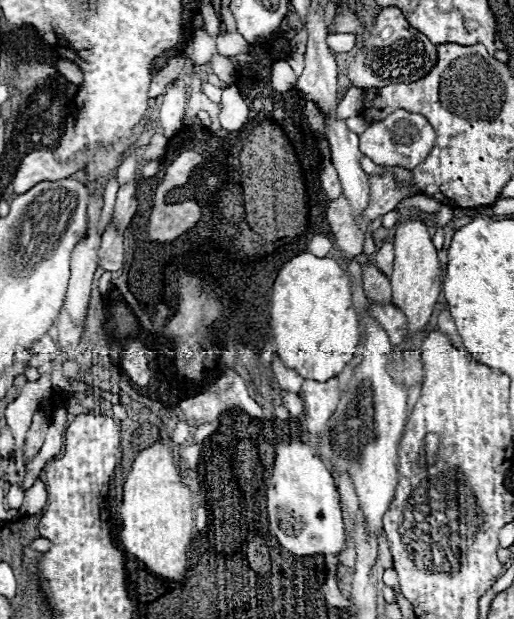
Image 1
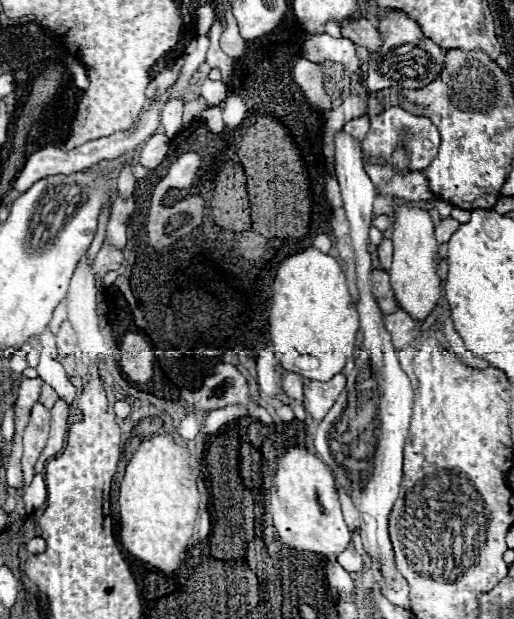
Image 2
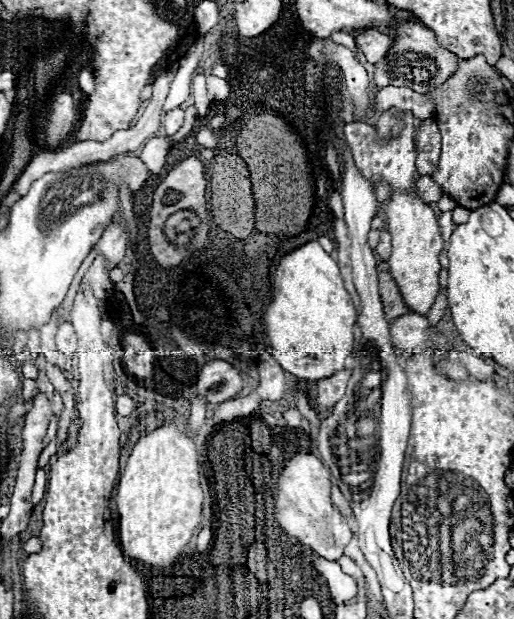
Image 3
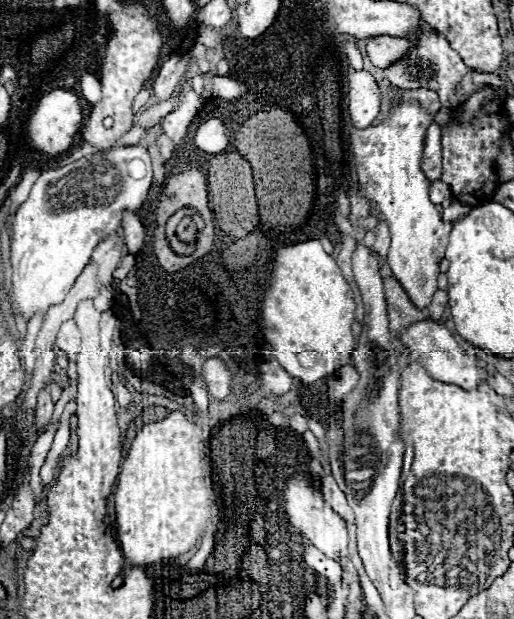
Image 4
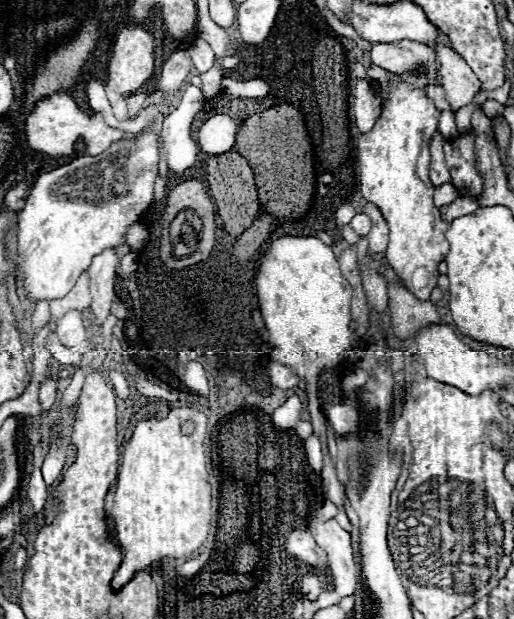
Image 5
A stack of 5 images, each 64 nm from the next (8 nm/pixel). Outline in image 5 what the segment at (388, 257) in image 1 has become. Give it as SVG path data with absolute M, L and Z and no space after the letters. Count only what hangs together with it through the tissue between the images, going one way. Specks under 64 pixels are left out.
M366 202L362 208L364 208L362 212L372 218L372 228L366 234L366 238L368 238L368 250L370 252L384 252L386 246L388 246L388 224L382 218L382 214L380 214L376 204Z

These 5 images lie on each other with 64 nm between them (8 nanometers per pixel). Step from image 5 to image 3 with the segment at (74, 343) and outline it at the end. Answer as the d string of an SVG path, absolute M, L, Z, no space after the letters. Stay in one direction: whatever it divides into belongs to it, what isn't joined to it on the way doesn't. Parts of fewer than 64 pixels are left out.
M62 324L60 330L58 330L58 336L56 336L58 352L60 352L62 356L72 358L72 356L74 356L74 340L76 340L76 334L74 334L72 326L70 326L70 324Z

